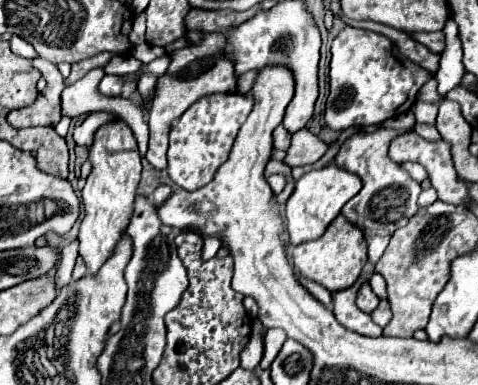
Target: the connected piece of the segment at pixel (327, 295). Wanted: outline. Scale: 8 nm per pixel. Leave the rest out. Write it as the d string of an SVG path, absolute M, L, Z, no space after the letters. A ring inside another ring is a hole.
M296 274L296 278L302 280L302 284L304 284L306 288L310 288L310 290L318 296L318 302L322 302L326 308L332 308L332 292L330 292L330 290L322 288L322 286L314 286L314 282L306 282L300 274Z

